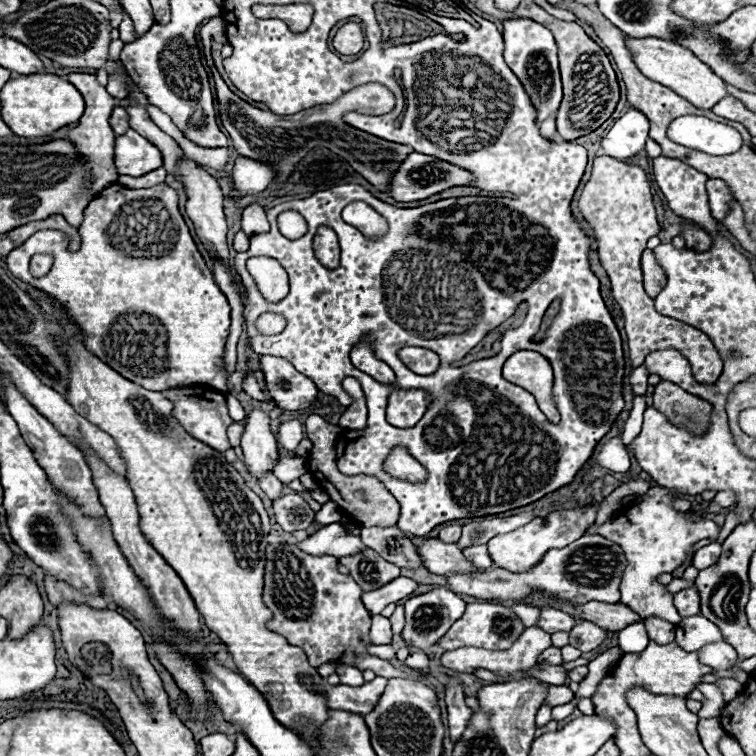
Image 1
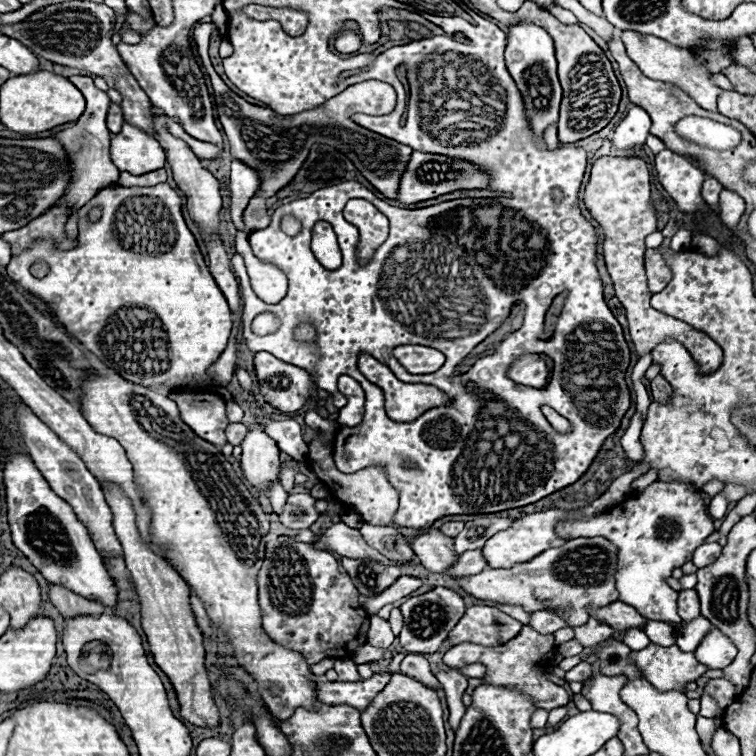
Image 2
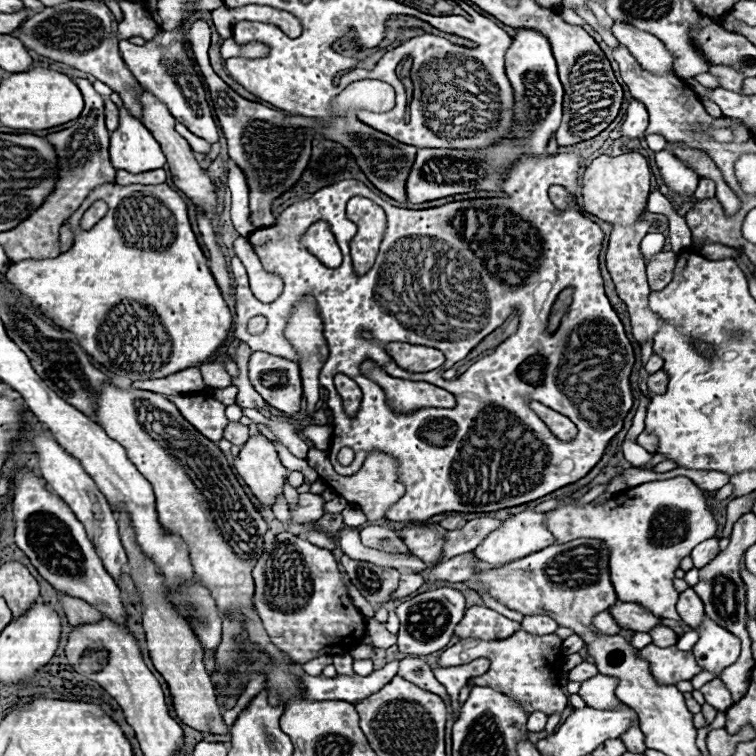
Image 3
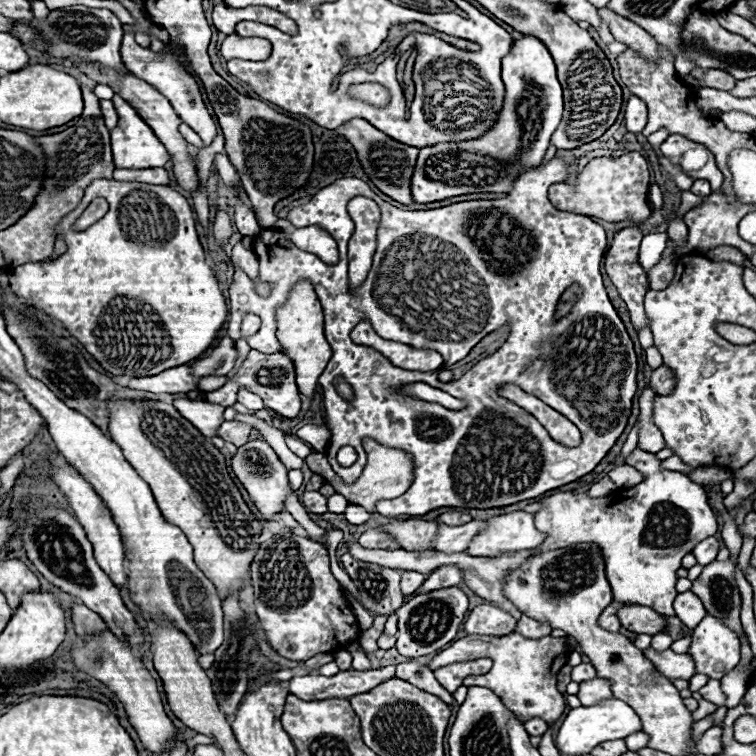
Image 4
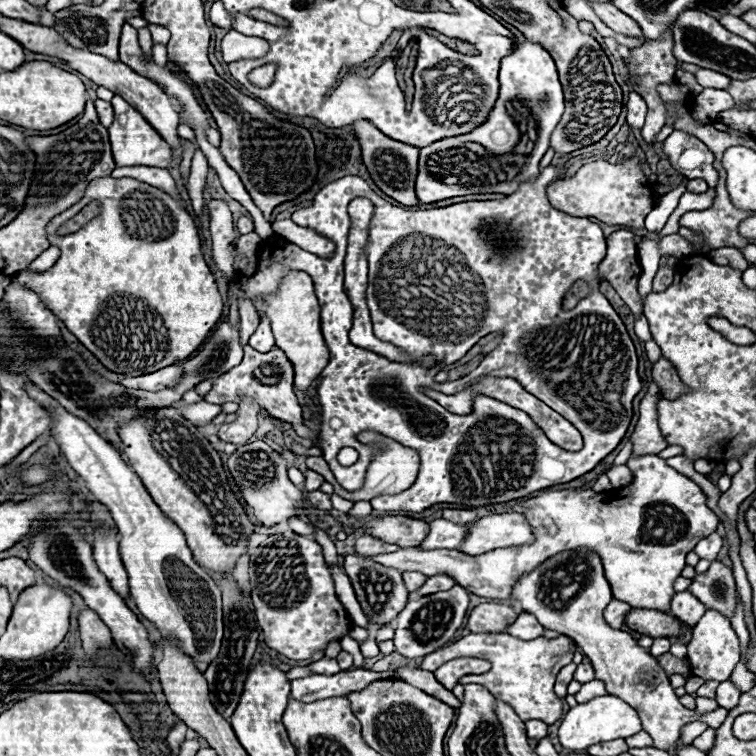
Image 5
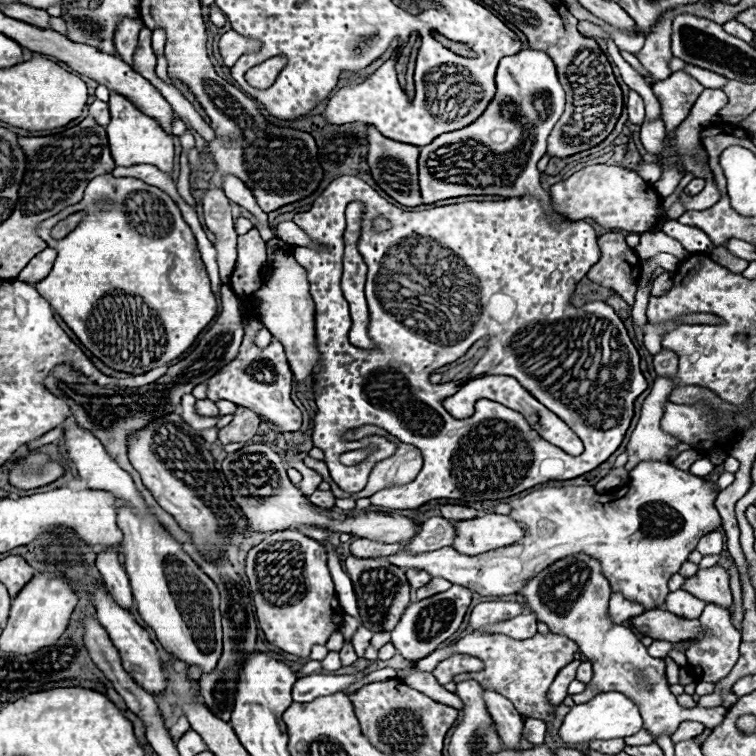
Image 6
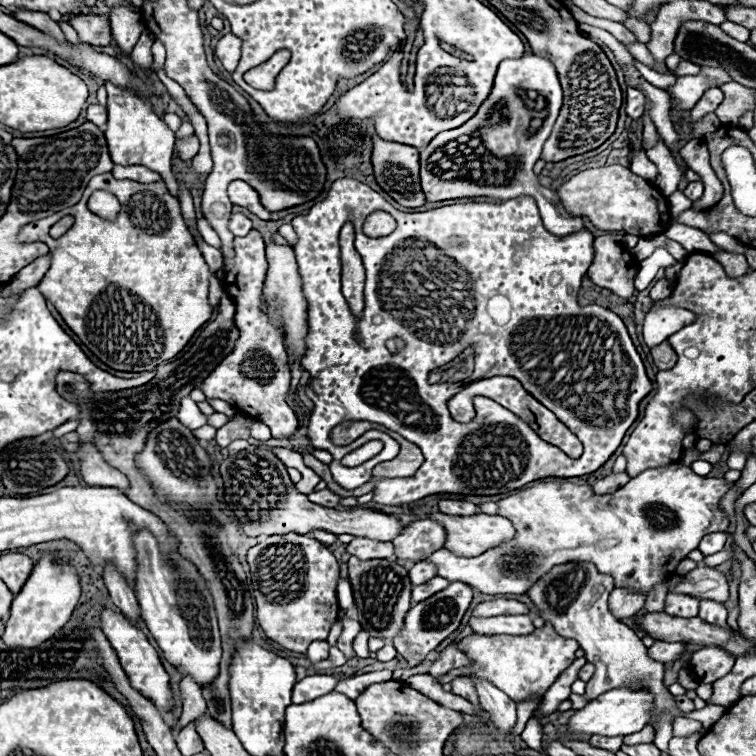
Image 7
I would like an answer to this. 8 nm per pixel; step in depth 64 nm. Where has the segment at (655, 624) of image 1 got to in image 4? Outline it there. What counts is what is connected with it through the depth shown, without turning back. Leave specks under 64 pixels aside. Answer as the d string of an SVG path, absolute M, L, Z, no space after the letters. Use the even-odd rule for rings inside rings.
M658 632L658 634L652 636L652 648L654 648L654 650L660 650L660 652L666 650L666 648L670 648L672 642L674 642L674 640L672 640L672 636L670 636L668 632Z

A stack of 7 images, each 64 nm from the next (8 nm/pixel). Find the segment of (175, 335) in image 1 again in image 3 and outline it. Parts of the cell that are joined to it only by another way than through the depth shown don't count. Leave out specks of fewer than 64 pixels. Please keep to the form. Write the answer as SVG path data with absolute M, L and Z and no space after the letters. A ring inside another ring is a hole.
M102 184L90 192L82 208L78 208L68 222L74 230L74 244L68 252L56 258L20 260L8 266L6 280L14 284L16 290L28 296L54 324L70 330L90 356L118 376L130 380L158 380L210 362L230 334L232 312L190 228L188 206L176 190L168 184ZM94 200L106 200L108 212L94 228L82 230L80 218Z

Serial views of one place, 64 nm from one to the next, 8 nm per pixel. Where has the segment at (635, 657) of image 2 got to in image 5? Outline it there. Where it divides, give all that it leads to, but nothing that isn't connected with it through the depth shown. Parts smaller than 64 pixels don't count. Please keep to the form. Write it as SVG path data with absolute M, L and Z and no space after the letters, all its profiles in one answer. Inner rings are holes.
M670 652L658 656L658 664L662 664L662 668L666 670L668 676L672 674L680 674L680 676L690 676L690 660L688 658L676 658Z

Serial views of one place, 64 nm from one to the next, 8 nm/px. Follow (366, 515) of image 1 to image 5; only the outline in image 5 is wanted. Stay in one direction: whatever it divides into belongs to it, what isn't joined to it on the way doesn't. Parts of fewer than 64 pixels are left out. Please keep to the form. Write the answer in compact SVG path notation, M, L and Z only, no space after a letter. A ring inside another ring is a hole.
M290 272L286 280L280 284L278 294L264 302L256 304L256 308L260 314L264 312L270 318L276 346L284 350L288 360L294 364L296 388L306 390L312 384L312 380L316 380L320 372L326 368L326 360L330 360L330 352L320 332L320 304L318 298L314 296L310 276L306 276L304 272ZM364 431L357 436L360 442L365 442L366 438L367 444L378 444L378 446L384 446L384 448L376 454L374 466L368 466L368 472L366 472L366 478L364 478L364 486L362 486L358 492L346 492L346 490L336 482L334 474L330 472L330 468L328 468L328 464L326 464L326 460L324 460L322 456L310 456L310 458L306 458L306 464L308 464L310 470L322 474L324 480L334 486L334 492L336 492L338 496L342 496L342 498L346 498L346 500L350 500L350 502L362 502L362 500L370 502L370 500L376 498L376 496L382 496L382 494L398 494L398 492L402 492L402 490L406 490L406 488L410 488L410 486L414 484L416 474L418 474L418 468L420 468L420 458L418 458L418 454L416 454L414 450L404 448L404 446L400 446L398 442L388 440L388 438L382 438L380 434L374 434L374 432Z

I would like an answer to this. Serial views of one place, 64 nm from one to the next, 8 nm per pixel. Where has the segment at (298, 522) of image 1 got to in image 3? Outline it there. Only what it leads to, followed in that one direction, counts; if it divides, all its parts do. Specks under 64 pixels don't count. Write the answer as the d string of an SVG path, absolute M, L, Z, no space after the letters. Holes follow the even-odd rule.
M312 492L298 494L298 504L292 508L292 522L294 524L314 524L318 518L322 518L324 498Z

